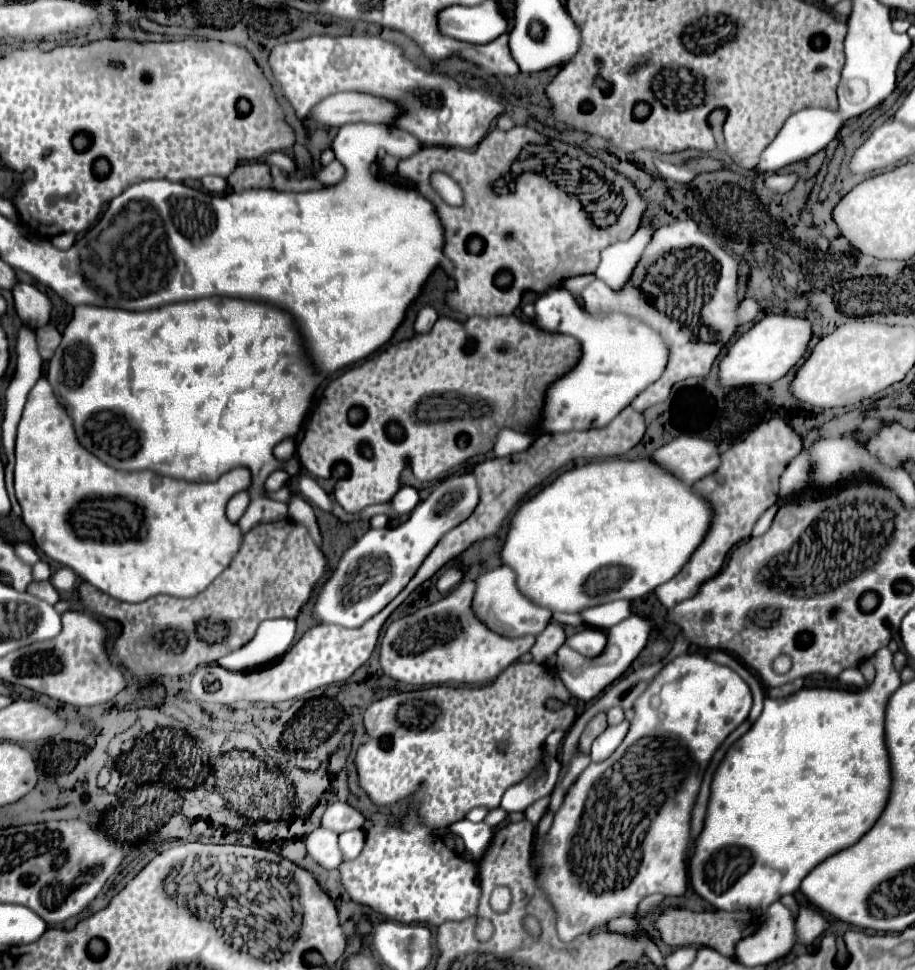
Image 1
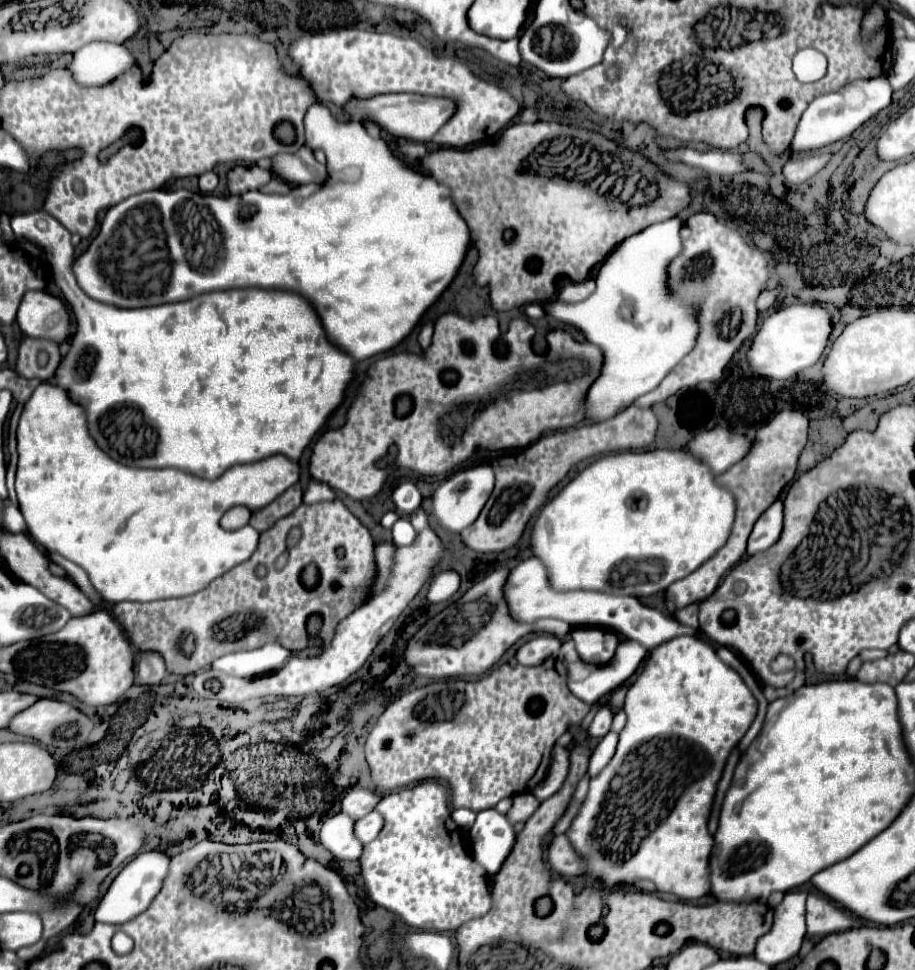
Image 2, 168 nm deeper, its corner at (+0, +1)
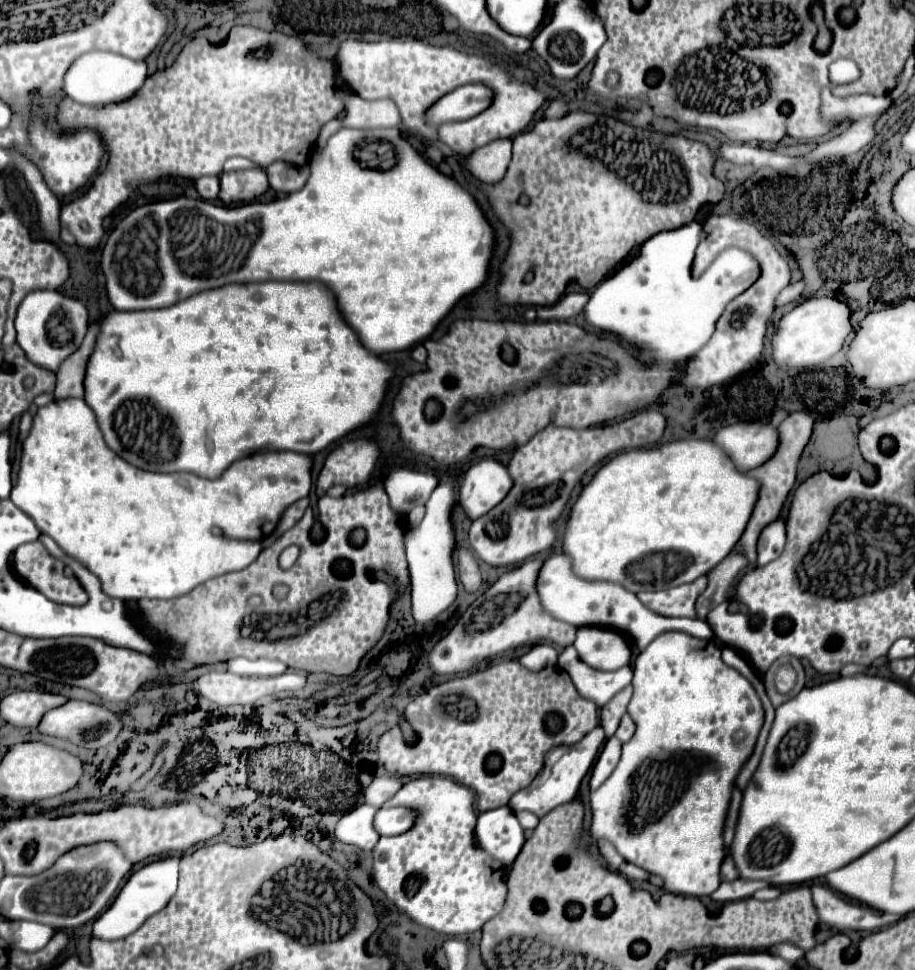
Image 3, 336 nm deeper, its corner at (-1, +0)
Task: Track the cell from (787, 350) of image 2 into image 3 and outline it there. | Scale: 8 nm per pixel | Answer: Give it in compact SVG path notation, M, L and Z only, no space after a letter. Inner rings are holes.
M808 298L800 306L796 306L792 312L782 316L780 328L776 330L772 338L774 346L774 360L782 368L808 368L808 366L820 366L828 358L832 358L836 352L842 350L844 340L852 332L850 324L850 308L846 302L840 302L836 298Z

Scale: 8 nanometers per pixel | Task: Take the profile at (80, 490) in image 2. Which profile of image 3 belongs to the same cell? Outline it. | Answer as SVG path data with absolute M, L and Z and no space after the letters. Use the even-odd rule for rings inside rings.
M66 398L50 402L34 416L30 436L24 442L18 484L10 500L36 522L40 532L58 542L61 549L56 558L73 569L86 591L92 592L92 574L96 574L108 596L122 598L124 604L133 601L137 604L140 598L176 598L188 594L194 586L210 578L250 566L262 546L260 542L240 540L266 540L276 530L284 510L310 494L310 472L312 456L296 452L262 452L236 460L214 480L188 472L144 472L120 460L120 456L104 444L96 416L82 398ZM207 519L212 519L212 524L222 530L222 536L212 534ZM74 560L80 560L90 572L86 572L86 568L74 568Z

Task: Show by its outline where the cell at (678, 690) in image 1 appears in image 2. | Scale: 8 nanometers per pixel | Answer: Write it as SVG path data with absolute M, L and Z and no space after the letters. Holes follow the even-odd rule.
M683 635L683 637L675 637L669 639L661 645L657 645L651 651L651 657L643 669L643 673L635 679L635 683L629 687L627 691L627 699L625 699L625 713L627 713L627 723L623 727L623 731L619 733L619 745L617 751L613 755L613 759L609 761L609 765L589 781L589 793L585 797L585 801L579 807L579 813L575 815L575 819L571 821L571 827L567 829L567 839L573 845L575 853L585 861L585 873L583 877L589 881L603 881L609 889L613 889L617 883L619 885L635 885L635 881L647 879L653 881L657 885L657 891L663 893L673 893L679 899L699 899L705 893L709 893L709 853L713 849L713 837L707 831L707 819L711 813L711 803L713 803L713 795L715 795L715 787L717 781L721 777L721 771L725 767L727 755L729 751L741 741L741 737L745 735L745 731L749 729L751 721L755 719L757 713L757 701L751 695L751 691L747 689L747 685L743 683L743 679L739 677L737 671L733 671L731 667L727 667L717 655L715 649L703 641L701 637L695 635Z

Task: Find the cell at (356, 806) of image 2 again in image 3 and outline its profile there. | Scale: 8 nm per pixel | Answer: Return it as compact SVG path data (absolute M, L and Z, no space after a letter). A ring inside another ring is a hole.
M384 774L374 778L374 782L364 790L364 800L376 808L380 808L388 798L392 798L404 786L402 778L394 774Z

